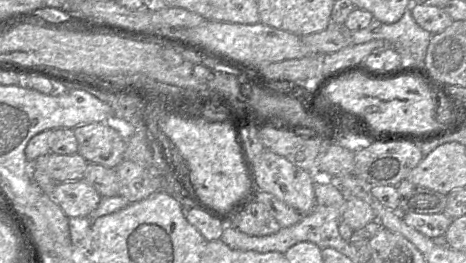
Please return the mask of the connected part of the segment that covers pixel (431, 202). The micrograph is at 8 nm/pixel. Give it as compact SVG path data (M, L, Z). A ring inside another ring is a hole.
M403 180L397 185L399 212L436 214L442 213L447 204L447 195Z

